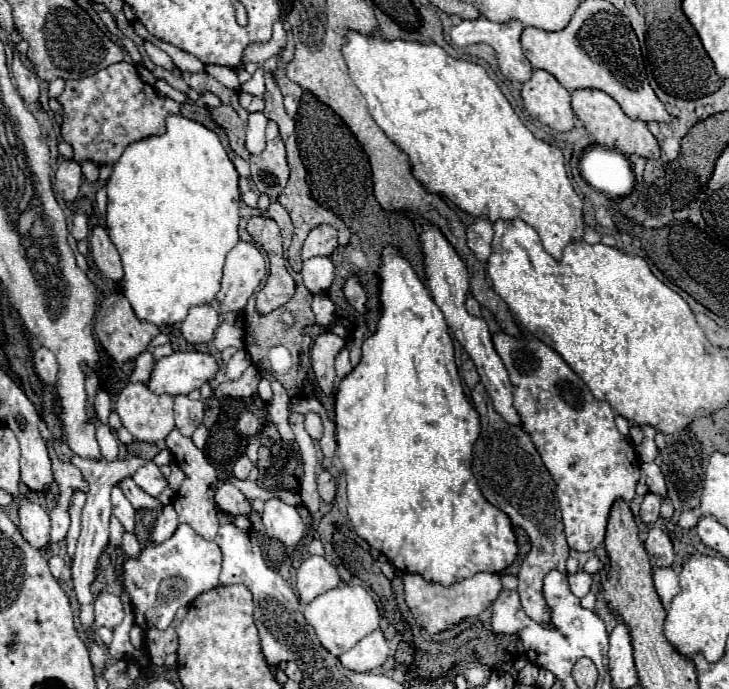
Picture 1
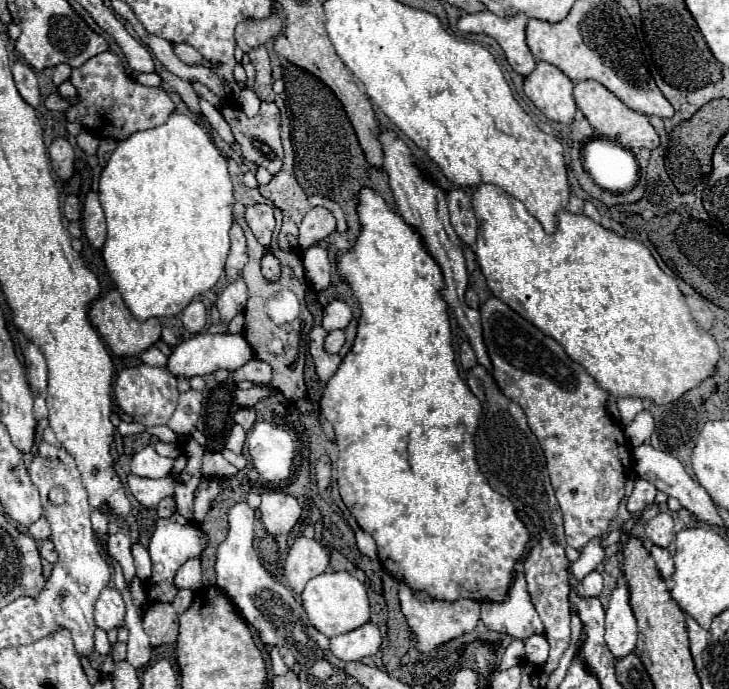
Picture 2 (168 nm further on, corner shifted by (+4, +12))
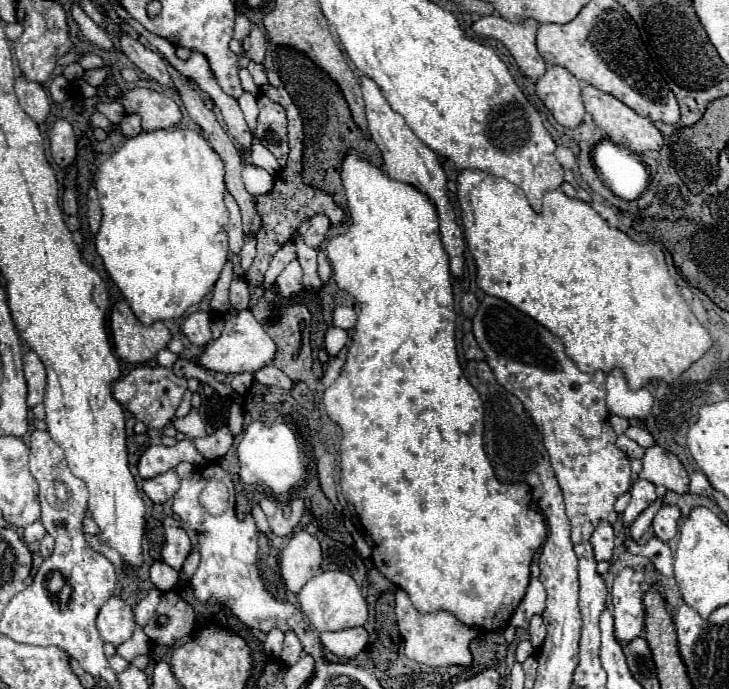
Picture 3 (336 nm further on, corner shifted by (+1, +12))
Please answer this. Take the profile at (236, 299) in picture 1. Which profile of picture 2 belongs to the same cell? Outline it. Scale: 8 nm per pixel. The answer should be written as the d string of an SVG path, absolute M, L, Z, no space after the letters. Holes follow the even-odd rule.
M233 222L231 230L229 230L229 236L231 236L231 252L227 256L225 274L227 274L227 280L231 282L231 280L237 280L239 272L247 264L247 244L245 244L243 230L241 230L241 226L237 222Z

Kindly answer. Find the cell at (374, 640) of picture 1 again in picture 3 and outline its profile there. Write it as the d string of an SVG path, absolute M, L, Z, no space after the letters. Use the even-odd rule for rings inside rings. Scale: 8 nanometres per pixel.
M348 628L340 632L320 632L320 640L326 648L326 652L338 656L338 658L356 658L368 644L368 632L360 628Z

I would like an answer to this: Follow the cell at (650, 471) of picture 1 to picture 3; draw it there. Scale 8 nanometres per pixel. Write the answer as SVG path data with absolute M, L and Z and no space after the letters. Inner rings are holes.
M660 446L646 448L646 454L642 458L642 472L638 476L676 494L688 494L690 478L684 464L672 452Z

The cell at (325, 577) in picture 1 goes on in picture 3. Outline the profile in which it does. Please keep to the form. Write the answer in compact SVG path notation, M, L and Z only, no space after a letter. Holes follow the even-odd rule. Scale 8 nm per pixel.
M306 530L292 536L288 546L282 550L282 558L280 558L280 570L286 588L298 594L302 586L314 574L318 574L320 564L322 564L320 542L314 536L310 536Z

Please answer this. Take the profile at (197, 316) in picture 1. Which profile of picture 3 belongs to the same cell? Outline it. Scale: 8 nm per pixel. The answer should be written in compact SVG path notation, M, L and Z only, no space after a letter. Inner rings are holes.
M208 312L190 314L188 320L184 322L182 330L192 344L206 346L212 340L212 336L210 336L210 314Z

